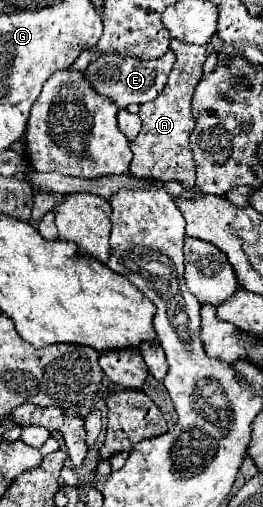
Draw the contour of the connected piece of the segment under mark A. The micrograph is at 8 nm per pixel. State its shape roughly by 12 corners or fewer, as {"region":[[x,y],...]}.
{"region":[[179,42],[155,100],[139,106],[137,178],[195,186],[187,146],[205,46]]}

